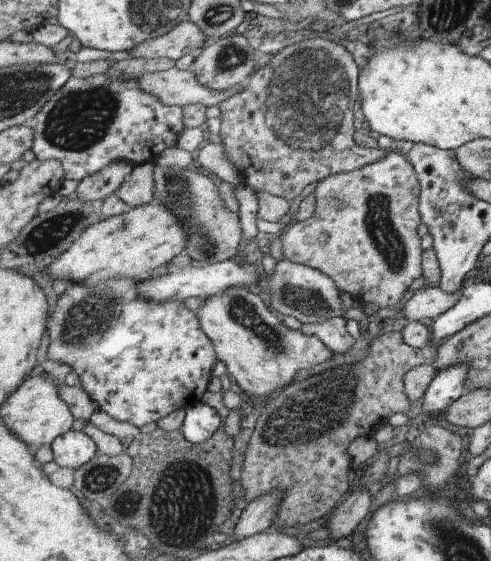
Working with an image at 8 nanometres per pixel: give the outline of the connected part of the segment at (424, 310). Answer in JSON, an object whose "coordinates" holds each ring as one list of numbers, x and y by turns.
{"coordinates":[[464,284,461,285,460,291,456,295,444,293,440,288,424,287,397,308,408,322,418,320,431,323,446,311,450,311,460,301,462,291,464,291]]}

